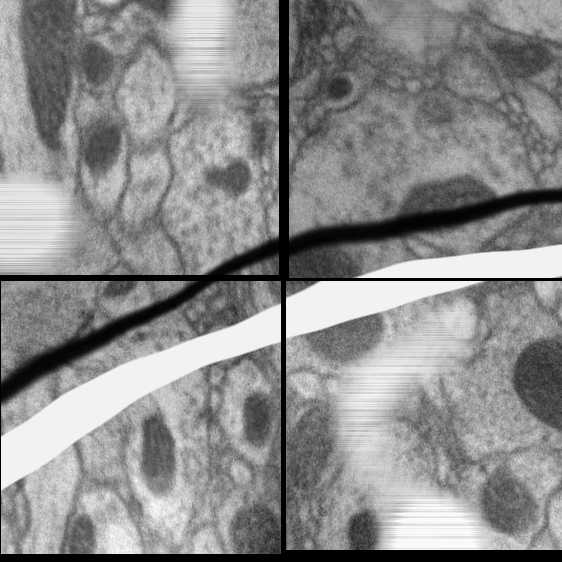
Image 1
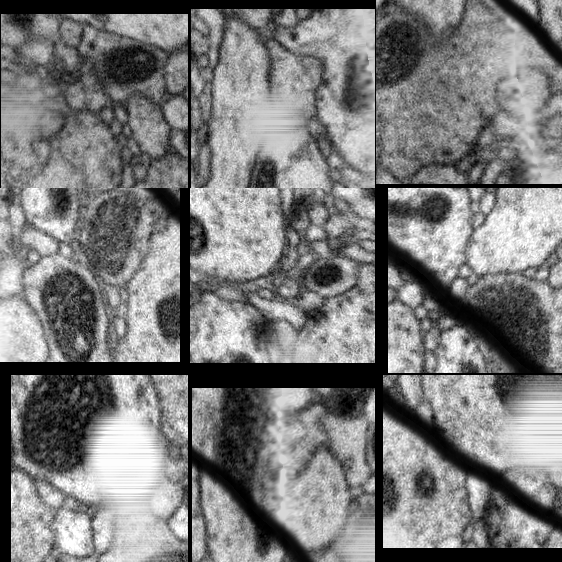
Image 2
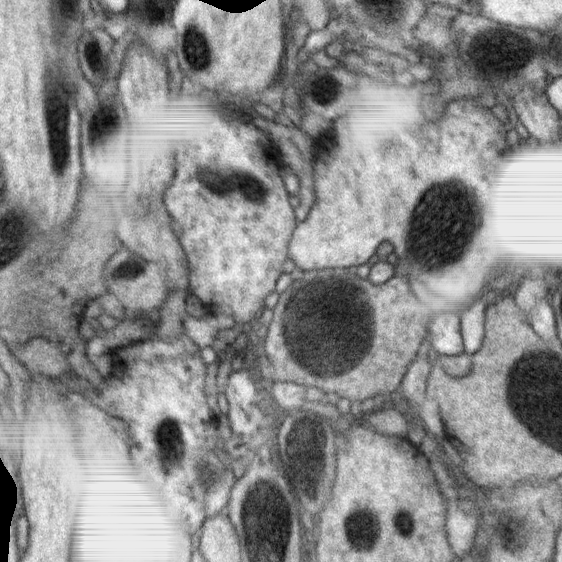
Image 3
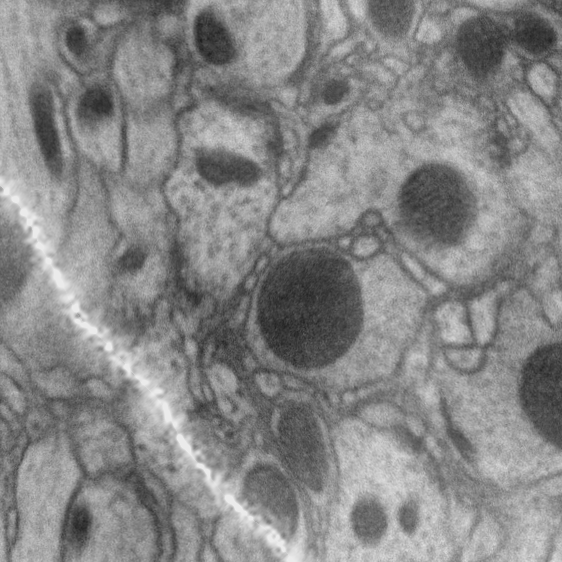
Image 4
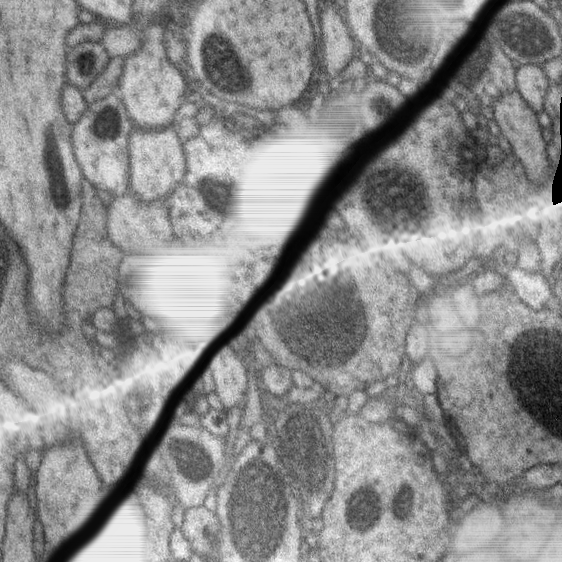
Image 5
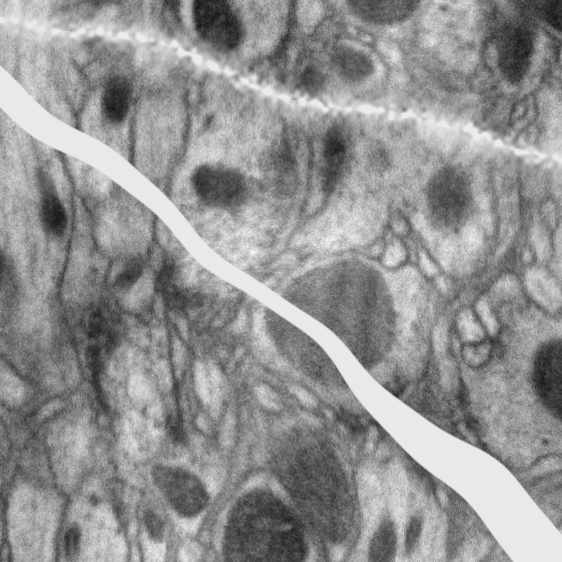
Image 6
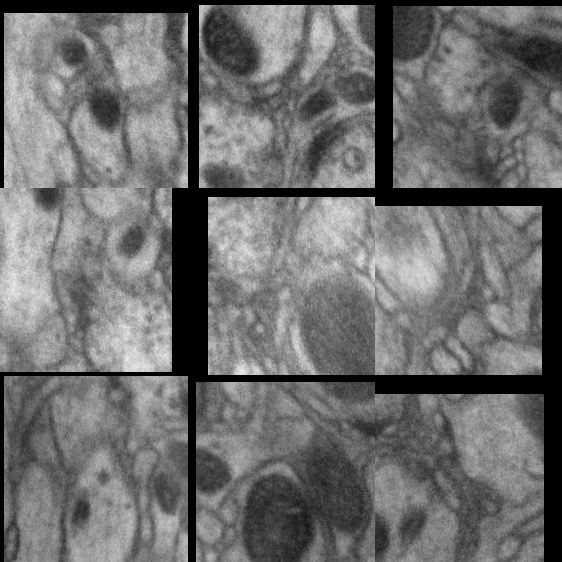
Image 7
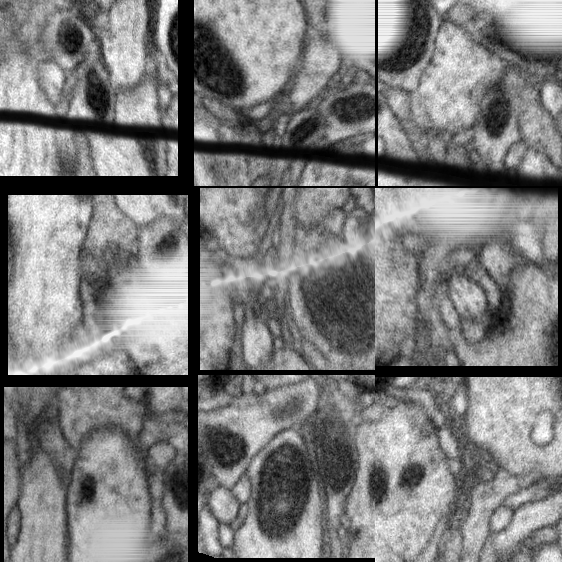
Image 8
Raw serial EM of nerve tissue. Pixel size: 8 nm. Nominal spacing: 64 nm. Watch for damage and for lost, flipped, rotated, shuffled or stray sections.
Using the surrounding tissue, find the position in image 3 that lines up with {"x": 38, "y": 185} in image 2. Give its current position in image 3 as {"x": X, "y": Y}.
{"x": 437, "y": 168}

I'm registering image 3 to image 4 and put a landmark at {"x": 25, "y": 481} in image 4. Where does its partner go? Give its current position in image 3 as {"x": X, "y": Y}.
{"x": 31, "y": 485}

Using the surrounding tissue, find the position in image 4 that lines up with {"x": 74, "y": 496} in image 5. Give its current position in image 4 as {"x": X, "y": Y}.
{"x": 50, "y": 485}

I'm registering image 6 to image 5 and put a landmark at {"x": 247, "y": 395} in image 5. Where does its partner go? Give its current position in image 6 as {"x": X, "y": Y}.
{"x": 238, "y": 414}

